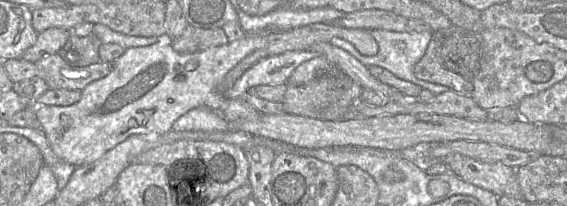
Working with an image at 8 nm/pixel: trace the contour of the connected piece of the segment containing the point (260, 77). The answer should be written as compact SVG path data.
M305 49L266 57L255 63L235 82L227 93L227 99L241 98L250 88L258 85L287 84L300 64L318 56L319 53Z

